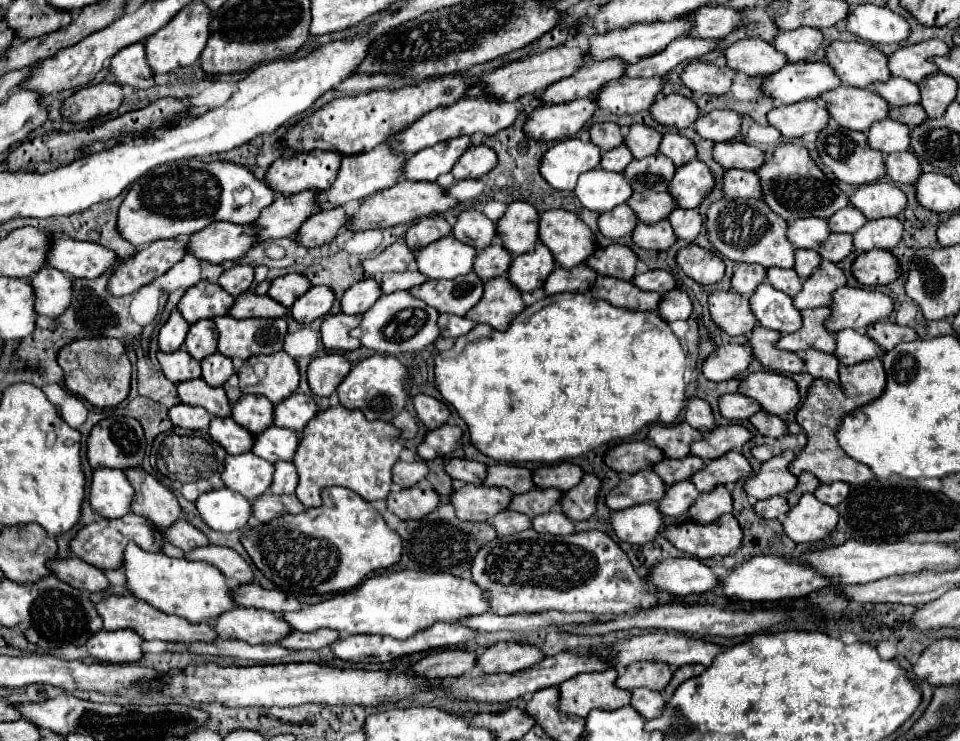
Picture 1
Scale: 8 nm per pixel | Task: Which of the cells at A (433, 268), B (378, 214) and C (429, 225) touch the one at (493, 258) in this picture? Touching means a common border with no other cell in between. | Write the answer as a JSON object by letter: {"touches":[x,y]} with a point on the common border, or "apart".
{"A":{"touches":[473,260]},"B":"apart","C":"apart"}

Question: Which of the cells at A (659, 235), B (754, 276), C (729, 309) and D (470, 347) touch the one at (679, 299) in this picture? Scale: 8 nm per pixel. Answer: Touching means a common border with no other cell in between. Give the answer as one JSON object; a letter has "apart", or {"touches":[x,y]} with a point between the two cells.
{"A":"apart","B":"apart","C":"apart","D":{"touches":[660,318]}}

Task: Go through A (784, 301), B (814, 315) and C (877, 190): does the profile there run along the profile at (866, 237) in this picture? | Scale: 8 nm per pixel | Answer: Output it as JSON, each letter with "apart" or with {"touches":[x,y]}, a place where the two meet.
{"A":"apart","B":"apart","C":{"touches":[881,217]}}

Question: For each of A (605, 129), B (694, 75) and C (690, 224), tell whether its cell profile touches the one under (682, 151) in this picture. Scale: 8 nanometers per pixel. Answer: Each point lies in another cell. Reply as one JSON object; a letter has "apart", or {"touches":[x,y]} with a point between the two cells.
{"A":"apart","B":"apart","C":"apart"}

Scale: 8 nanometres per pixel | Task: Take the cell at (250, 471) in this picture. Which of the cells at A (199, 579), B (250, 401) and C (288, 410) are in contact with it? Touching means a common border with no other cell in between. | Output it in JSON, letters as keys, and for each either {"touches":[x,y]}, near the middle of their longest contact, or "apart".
{"A":"apart","B":"apart","C":"apart"}

